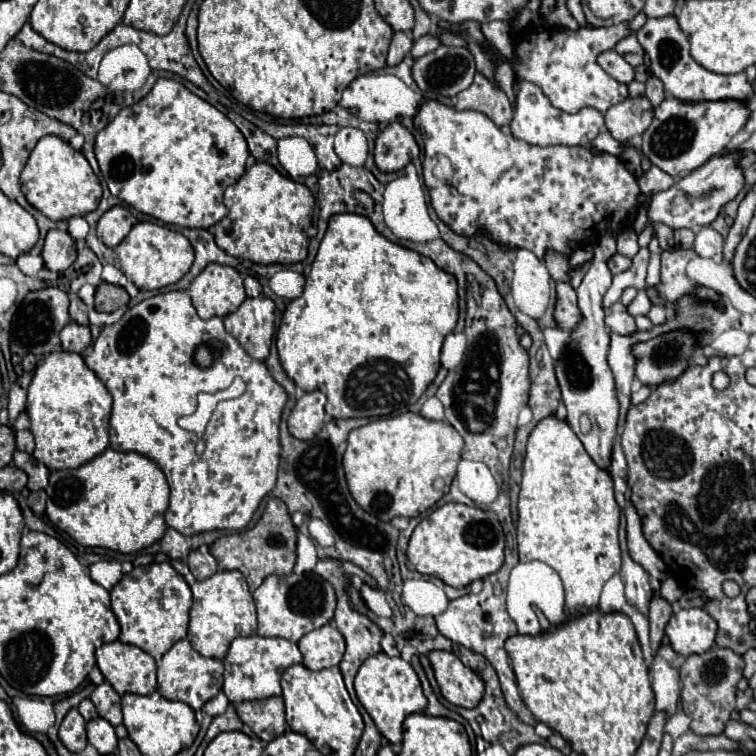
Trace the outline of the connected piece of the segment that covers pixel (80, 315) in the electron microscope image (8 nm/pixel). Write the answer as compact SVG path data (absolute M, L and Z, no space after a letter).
M71 301L69 315L71 315L73 323L77 323L77 325L89 325L89 321L87 321L87 307L81 301Z

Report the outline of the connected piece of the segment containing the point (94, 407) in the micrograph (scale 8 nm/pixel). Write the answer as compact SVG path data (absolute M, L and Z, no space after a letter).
M53 351L41 367L35 369L33 381L27 393L27 415L31 419L31 433L35 437L33 457L41 461L51 471L59 469L77 469L109 447L109 413L111 413L111 395L99 377L85 365L83 357L69 351Z

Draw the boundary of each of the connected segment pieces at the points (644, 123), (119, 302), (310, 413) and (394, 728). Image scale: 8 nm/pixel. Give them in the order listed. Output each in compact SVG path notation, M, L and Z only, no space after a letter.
M627 97L605 113L605 127L613 139L625 143L635 135L641 135L649 127L651 119L653 107L645 97Z
M101 281L97 285L97 293L95 293L95 309L103 311L103 313L113 313L121 307L125 307L129 303L129 295L123 287L111 285Z
M311 391L305 393L301 399L297 399L287 419L289 433L297 439L313 439L328 420L327 413L323 409L326 403L327 397L321 391Z
M377 653L369 657L355 675L355 693L359 703L371 715L375 727L381 731L385 739L391 743L401 743L403 739L403 721L409 713L423 711L427 707L427 699L421 691L421 681L413 667L401 657L387 657L385 653Z

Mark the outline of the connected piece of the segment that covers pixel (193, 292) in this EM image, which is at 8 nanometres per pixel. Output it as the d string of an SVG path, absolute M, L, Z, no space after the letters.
M211 263L197 275L189 287L189 295L201 319L225 317L245 301L241 275L227 265Z

